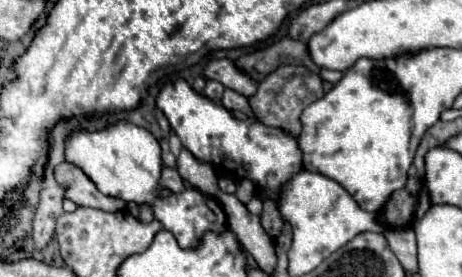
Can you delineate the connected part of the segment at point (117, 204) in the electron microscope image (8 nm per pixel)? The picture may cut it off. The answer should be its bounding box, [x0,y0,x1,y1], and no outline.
[55,162,125,212]

